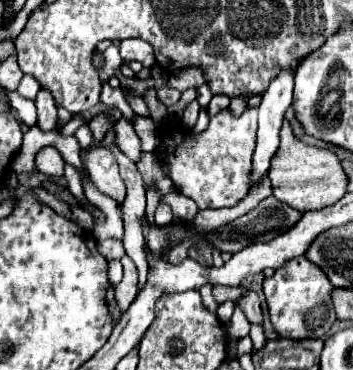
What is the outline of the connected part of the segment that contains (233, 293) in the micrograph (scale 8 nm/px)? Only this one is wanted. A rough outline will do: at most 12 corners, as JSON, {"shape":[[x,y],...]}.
{"shape":[[216,286],[216,302],[240,300],[240,296],[248,294],[246,288],[238,286]]}

